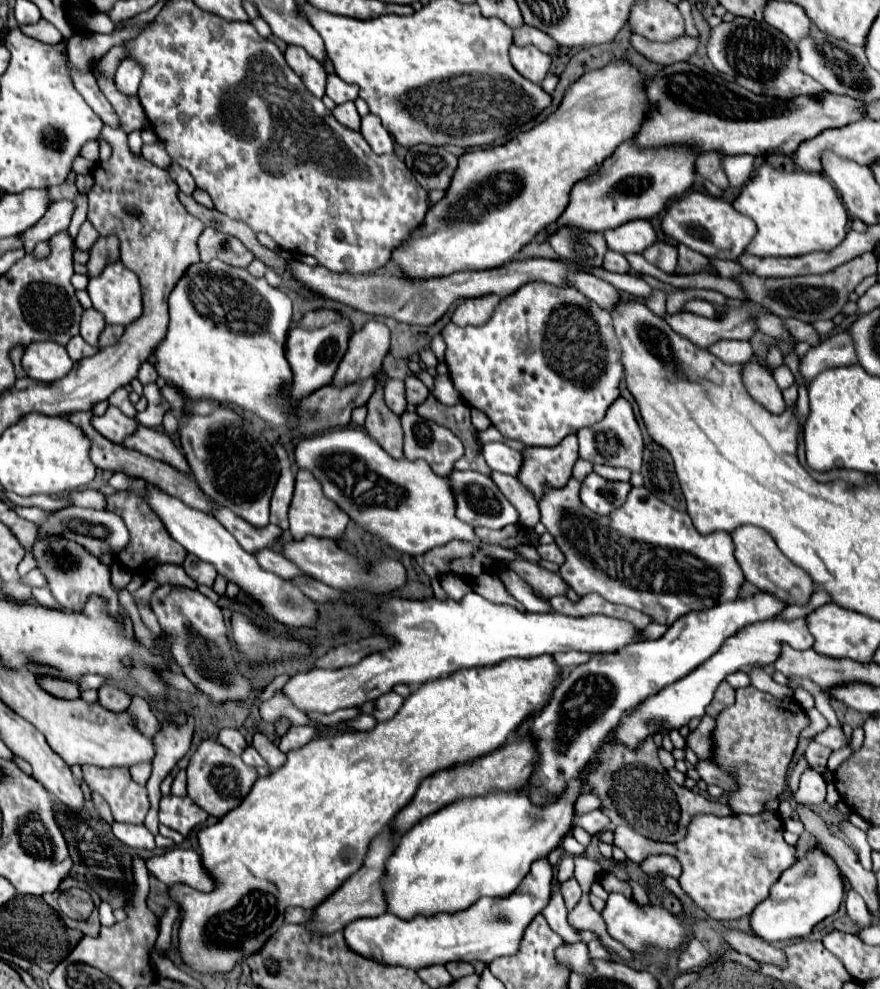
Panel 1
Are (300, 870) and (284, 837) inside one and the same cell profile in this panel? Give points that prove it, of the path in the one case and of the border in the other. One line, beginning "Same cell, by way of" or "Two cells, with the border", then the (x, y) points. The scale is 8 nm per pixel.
Same cell, by way of (303, 850)

